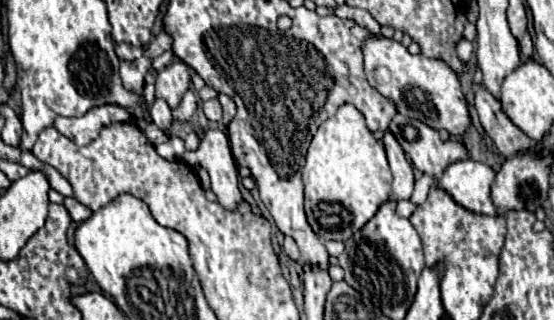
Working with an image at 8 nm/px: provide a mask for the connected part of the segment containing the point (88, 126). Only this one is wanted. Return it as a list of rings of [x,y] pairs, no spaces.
[[[98,105],[82,117],[56,117],[54,127],[76,145],[86,145],[98,137],[98,131],[112,121],[130,121],[128,109],[120,105]]]

